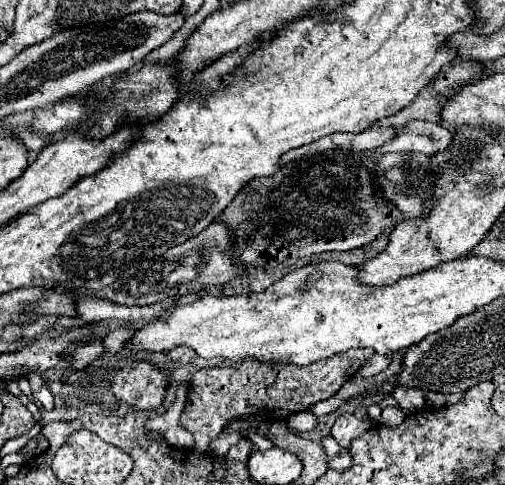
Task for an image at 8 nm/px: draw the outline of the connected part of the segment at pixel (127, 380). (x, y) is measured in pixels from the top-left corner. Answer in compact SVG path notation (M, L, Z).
M127 362L127 366L113 370L111 392L117 400L141 410L155 410L165 396L167 378L161 370L147 362Z

